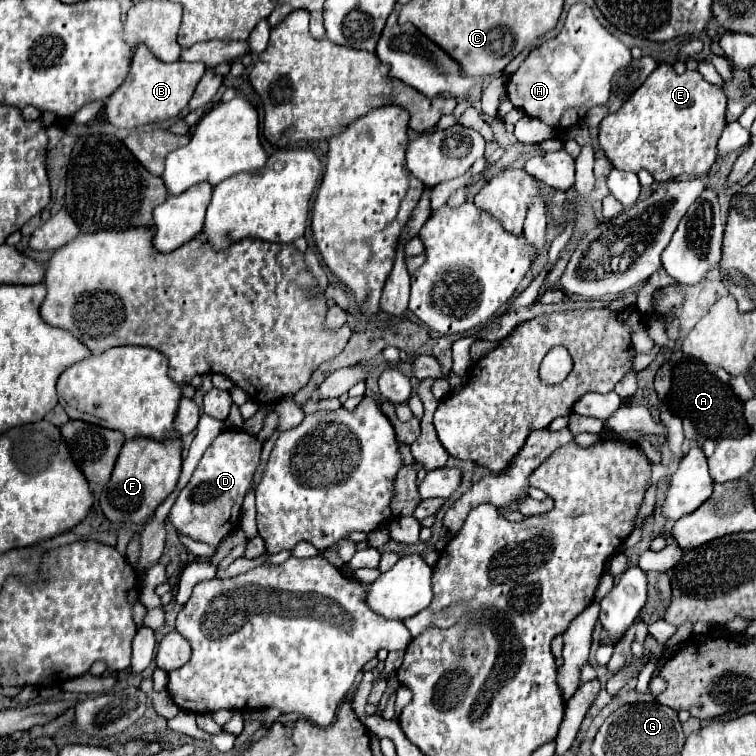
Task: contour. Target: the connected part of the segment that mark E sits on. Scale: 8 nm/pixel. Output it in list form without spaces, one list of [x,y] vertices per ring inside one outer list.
[[[659,64],[657,70],[639,86],[639,90],[617,110],[603,118],[599,124],[599,144],[605,156],[617,170],[639,172],[647,170],[657,182],[673,180],[679,174],[707,174],[717,158],[717,140],[725,128],[727,98],[723,90],[709,84],[697,70],[675,74],[671,64]]]

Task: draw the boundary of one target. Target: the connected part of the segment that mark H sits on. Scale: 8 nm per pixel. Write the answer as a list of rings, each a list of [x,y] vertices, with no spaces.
[[[587,4],[569,8],[565,26],[557,38],[535,48],[507,82],[507,98],[527,116],[563,132],[583,122],[589,108],[607,104],[611,78],[619,68],[631,64],[631,50],[605,30]]]

